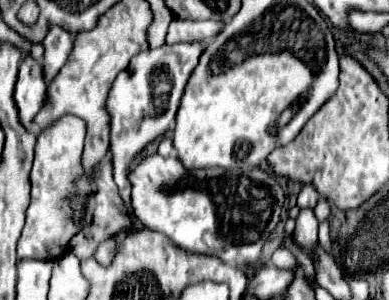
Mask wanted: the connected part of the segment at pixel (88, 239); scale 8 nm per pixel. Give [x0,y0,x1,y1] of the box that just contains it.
[69,155,131,261]

